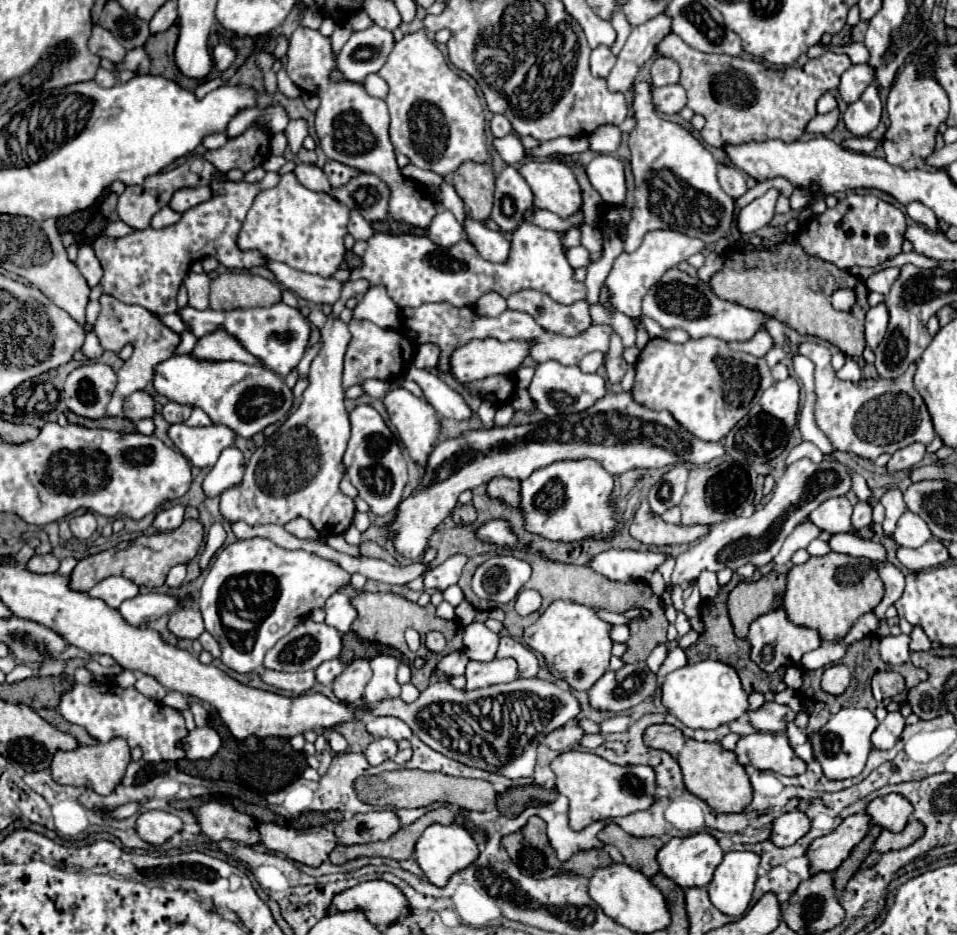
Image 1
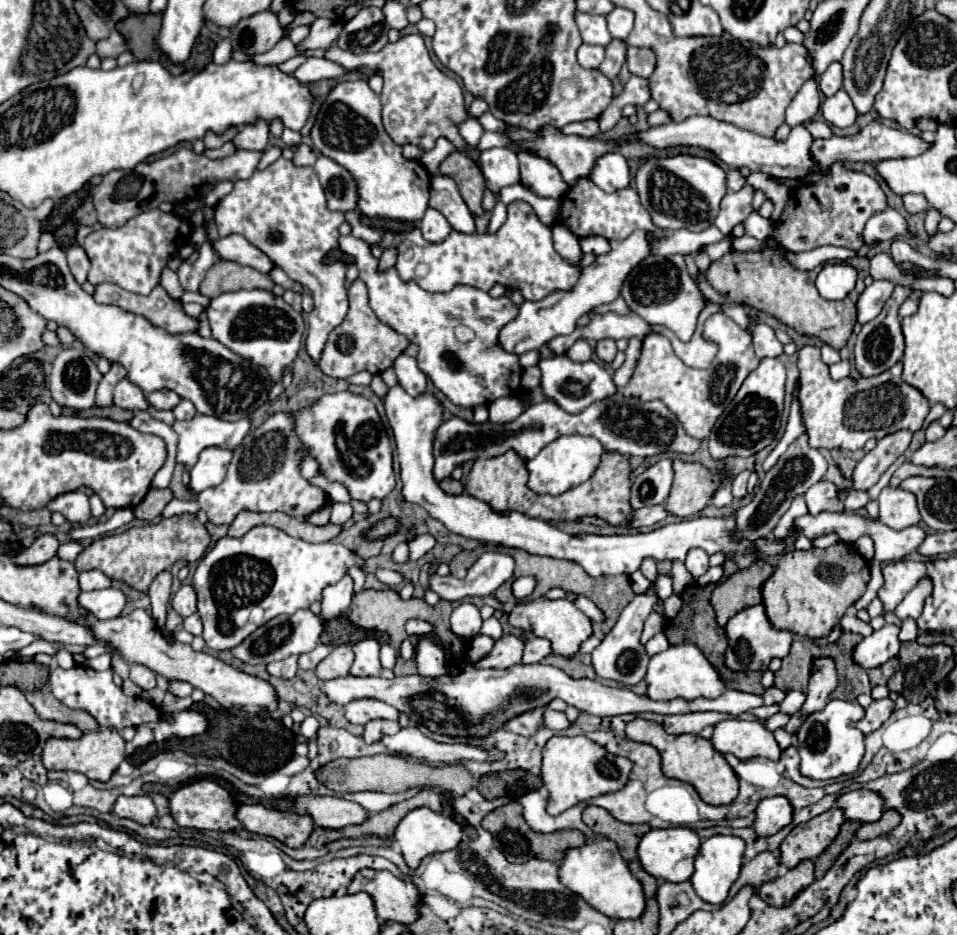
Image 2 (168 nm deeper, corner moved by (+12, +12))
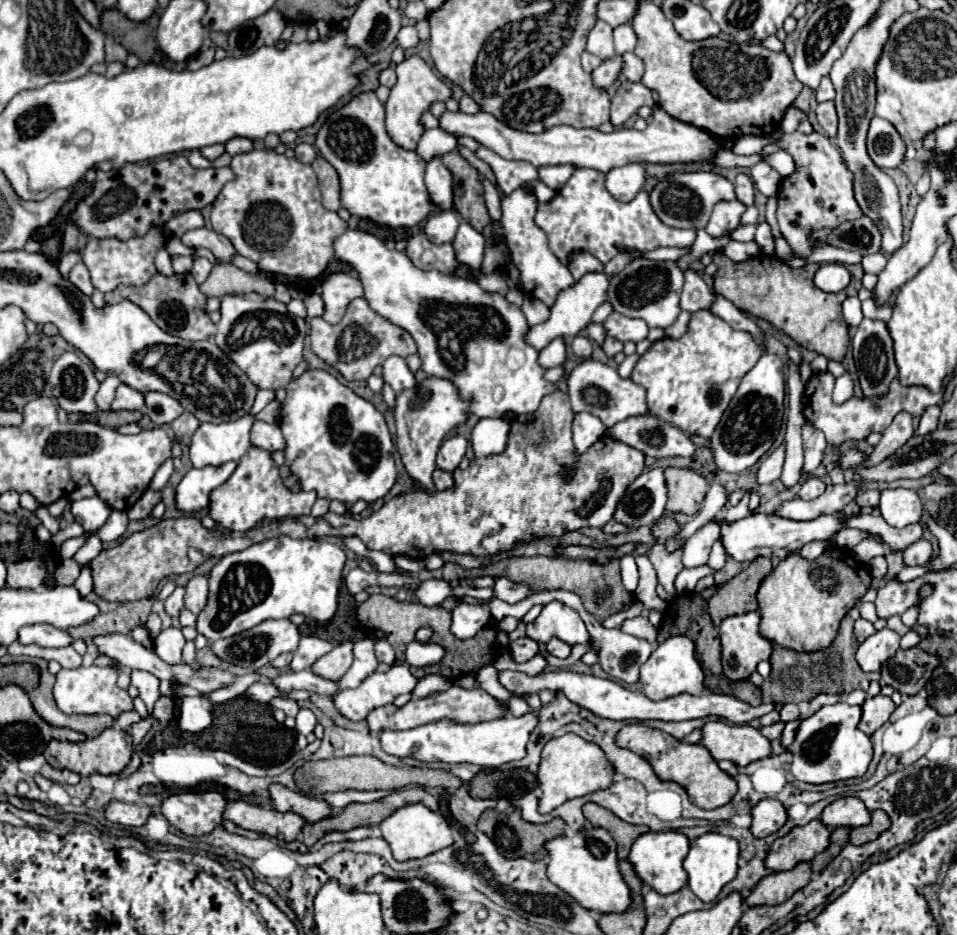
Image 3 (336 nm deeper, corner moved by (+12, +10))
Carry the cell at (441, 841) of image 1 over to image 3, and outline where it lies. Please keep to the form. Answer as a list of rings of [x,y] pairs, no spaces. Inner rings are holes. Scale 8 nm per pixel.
[[[420,802],[402,806],[400,810],[394,810],[388,818],[384,818],[384,822],[380,822],[380,830],[382,830],[382,836],[388,842],[388,846],[390,846],[396,860],[424,858],[424,856],[428,856],[436,850],[442,850],[442,848],[446,848],[454,842],[452,830],[450,830],[446,818],[438,812],[428,810]]]

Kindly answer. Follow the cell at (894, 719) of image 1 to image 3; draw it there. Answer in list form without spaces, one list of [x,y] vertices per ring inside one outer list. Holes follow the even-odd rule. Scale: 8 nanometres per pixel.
[[[878,694],[874,698],[866,698],[862,704],[862,720],[860,720],[858,728],[864,734],[872,736],[888,720],[888,716],[894,712],[894,708],[896,706],[888,696]]]

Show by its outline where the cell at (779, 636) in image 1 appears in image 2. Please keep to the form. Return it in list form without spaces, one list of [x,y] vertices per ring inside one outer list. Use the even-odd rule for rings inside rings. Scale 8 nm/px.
[[[762,604],[744,608],[736,616],[732,616],[726,624],[728,636],[728,650],[726,650],[726,666],[740,672],[740,670],[766,670],[772,658],[784,658],[790,652],[794,634],[790,630],[778,630],[766,616]]]

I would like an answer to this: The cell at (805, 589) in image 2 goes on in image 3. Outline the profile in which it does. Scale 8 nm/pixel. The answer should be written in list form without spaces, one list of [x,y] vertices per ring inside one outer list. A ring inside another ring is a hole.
[[[826,548],[816,560],[806,560],[798,552],[790,554],[760,584],[760,636],[796,652],[824,650],[836,638],[840,620],[866,594],[868,586],[870,572],[866,564],[854,560],[852,552]]]

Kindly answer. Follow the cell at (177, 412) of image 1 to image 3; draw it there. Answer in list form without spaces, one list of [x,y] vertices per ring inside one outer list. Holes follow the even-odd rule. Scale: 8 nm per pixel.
[[[148,392],[148,394],[144,394],[144,398],[146,398],[146,416],[158,426],[170,424],[184,412],[180,402],[168,394]]]

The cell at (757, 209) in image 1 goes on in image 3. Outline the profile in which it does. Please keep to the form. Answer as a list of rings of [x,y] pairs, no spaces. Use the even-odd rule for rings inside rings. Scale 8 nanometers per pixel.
[[[738,200],[734,202],[718,202],[714,206],[714,212],[712,212],[712,218],[710,222],[706,224],[706,232],[712,236],[712,238],[722,238],[726,234],[730,234],[732,230],[736,230],[740,226],[740,216],[742,212],[746,210],[746,206]]]

